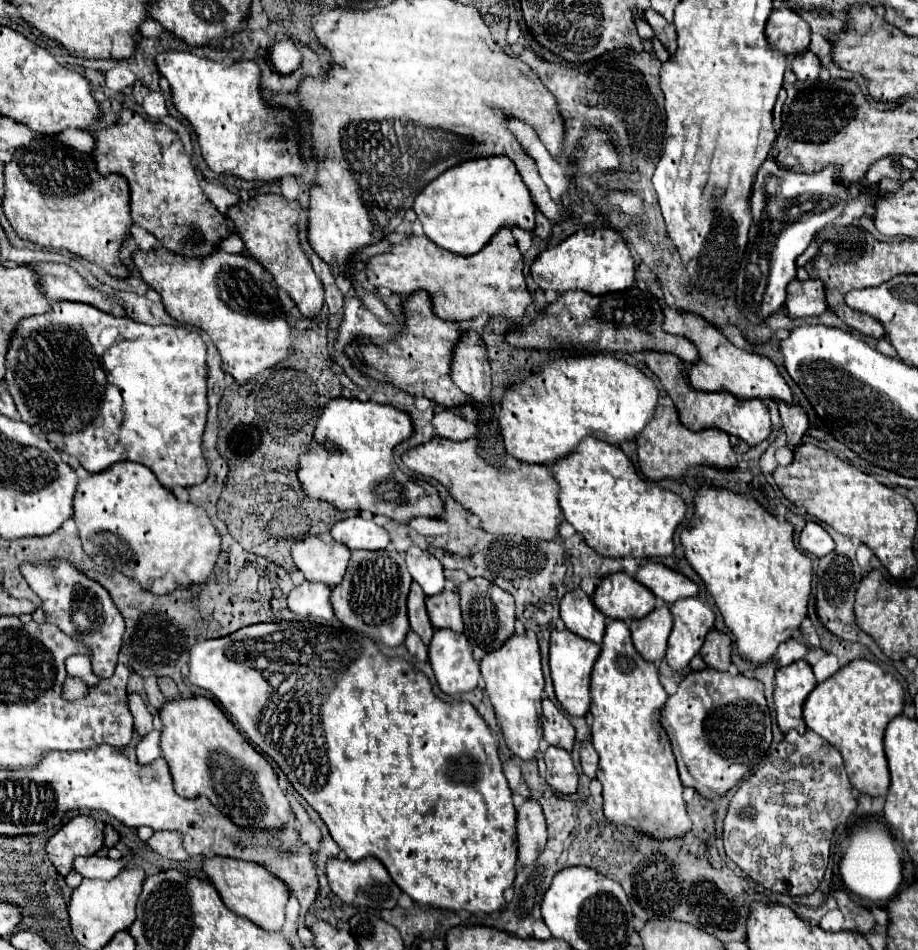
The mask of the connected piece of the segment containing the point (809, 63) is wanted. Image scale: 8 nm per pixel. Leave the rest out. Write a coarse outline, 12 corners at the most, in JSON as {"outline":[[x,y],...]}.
{"outline":[[812,52],[792,58],[798,80],[816,80],[820,60]]}

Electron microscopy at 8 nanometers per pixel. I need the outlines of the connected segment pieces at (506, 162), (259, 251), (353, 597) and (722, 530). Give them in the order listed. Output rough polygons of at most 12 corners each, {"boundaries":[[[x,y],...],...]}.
{"boundaries":[[[508,156],[466,160],[414,202],[424,234],[476,254],[536,206]],[[256,194],[228,208],[246,246],[306,318],[324,290],[300,248],[300,204]],[[354,550],[338,620],[386,646],[410,630],[398,552]],[[702,486],[682,530],[738,654],[806,618],[812,562],[754,498]]]}

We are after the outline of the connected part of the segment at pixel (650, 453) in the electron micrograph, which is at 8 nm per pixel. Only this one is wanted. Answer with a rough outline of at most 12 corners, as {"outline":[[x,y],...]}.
{"outline":[[658,404],[636,436],[638,468],[678,480],[700,464],[732,470],[718,428],[692,432]]}

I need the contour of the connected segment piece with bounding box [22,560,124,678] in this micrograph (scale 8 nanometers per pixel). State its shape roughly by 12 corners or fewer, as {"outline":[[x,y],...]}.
{"outline":[[64,560],[24,564],[50,624],[114,674],[124,620],[108,592]]}

